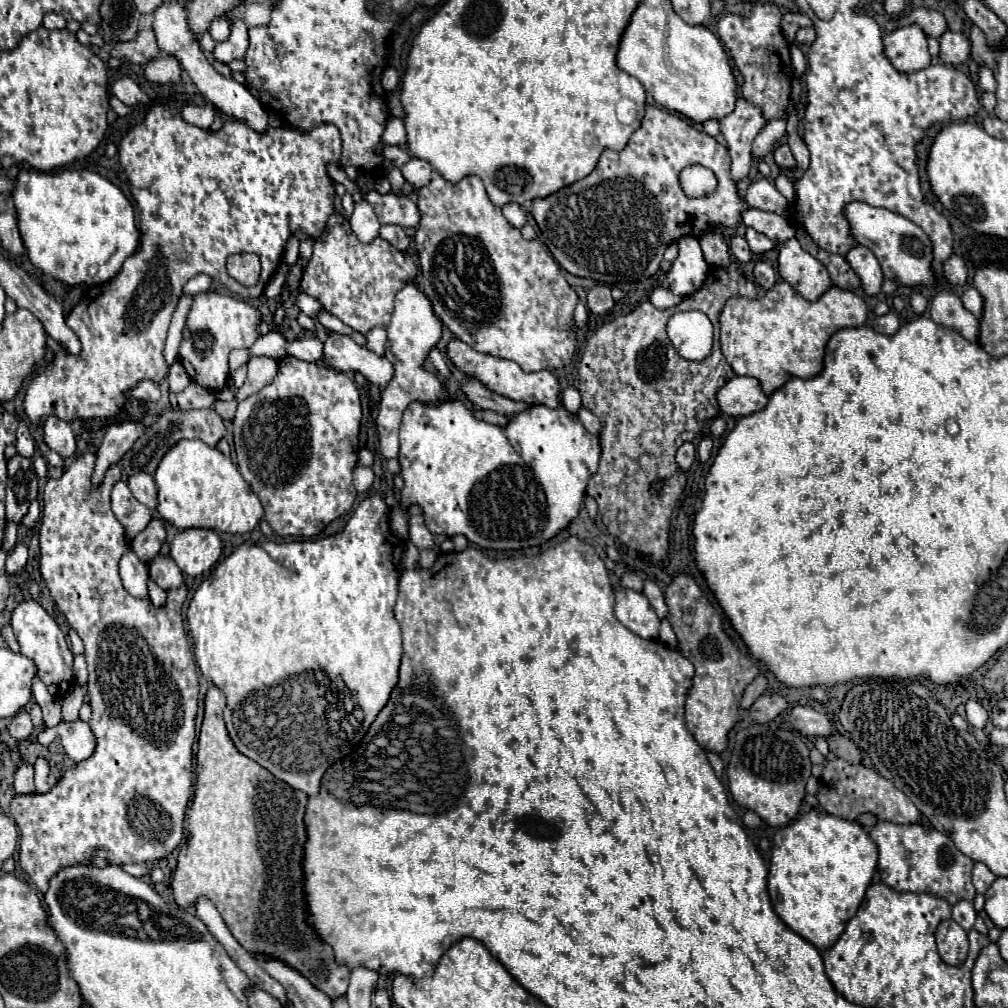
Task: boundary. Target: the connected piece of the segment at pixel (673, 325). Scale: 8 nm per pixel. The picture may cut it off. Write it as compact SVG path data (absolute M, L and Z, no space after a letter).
M702 311L674 313L666 331L674 349L688 361L702 361L712 353L712 323Z

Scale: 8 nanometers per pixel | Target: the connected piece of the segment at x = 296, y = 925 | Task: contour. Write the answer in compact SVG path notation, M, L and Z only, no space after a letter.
M210 687L204 699L204 721L200 729L198 753L196 753L196 791L192 807L186 811L186 843L180 847L178 865L172 875L174 899L180 907L194 905L198 895L208 897L220 915L224 917L232 935L248 953L272 955L312 981L328 997L336 999L346 993L346 981L350 977L348 967L336 965L332 949L316 937L316 931L306 923L306 905L302 891L302 855L306 843L304 811L306 795L292 789L284 781L276 779L268 769L242 755L228 731L222 717L226 707L226 697L218 687Z

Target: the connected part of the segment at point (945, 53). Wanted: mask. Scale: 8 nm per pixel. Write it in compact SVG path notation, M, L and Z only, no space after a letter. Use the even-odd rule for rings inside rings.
M946 31L940 37L940 59L948 65L962 65L970 59L970 41L964 33Z

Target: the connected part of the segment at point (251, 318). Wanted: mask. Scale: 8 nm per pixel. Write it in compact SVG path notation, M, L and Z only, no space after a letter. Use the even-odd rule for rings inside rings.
M218 291L194 295L184 327L184 339L180 345L180 363L188 371L190 379L210 391L222 389L228 381L230 351L250 347L258 339L260 317L260 309L254 309L244 299L236 299Z

